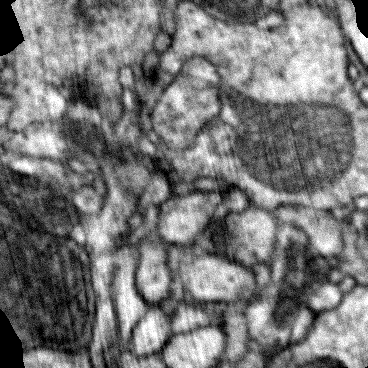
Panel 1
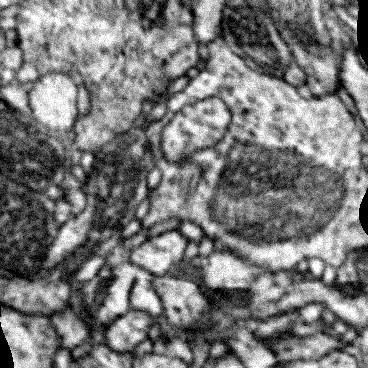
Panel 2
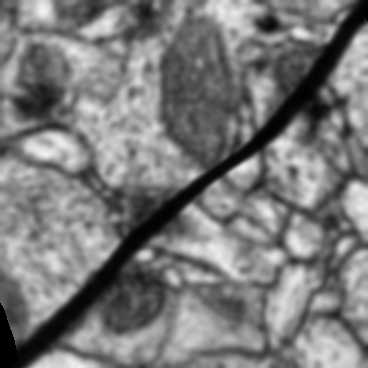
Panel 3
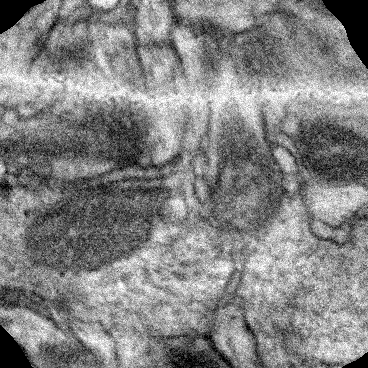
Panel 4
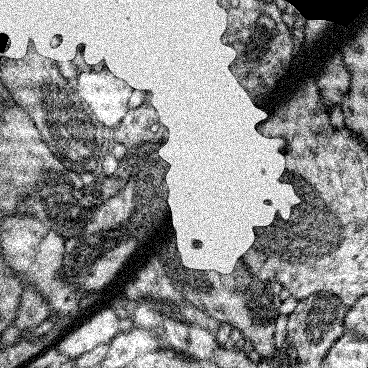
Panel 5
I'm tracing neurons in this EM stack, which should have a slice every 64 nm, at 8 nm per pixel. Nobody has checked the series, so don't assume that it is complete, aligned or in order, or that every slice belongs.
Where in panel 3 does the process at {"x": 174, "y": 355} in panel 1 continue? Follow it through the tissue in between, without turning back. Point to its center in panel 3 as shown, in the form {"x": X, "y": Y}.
{"x": 365, "y": 206}

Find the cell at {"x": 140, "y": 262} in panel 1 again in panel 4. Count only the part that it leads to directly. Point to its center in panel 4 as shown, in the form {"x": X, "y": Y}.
{"x": 156, "y": 67}

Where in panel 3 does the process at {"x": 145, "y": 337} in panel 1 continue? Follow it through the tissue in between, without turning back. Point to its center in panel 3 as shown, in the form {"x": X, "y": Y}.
{"x": 305, "y": 241}

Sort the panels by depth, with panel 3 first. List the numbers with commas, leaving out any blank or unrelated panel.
3, 4, 5, 2, 1

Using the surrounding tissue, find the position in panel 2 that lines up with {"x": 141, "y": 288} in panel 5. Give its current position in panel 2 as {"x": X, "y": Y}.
{"x": 204, "y": 336}

